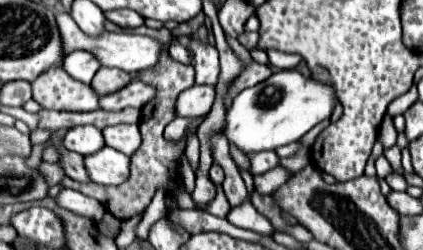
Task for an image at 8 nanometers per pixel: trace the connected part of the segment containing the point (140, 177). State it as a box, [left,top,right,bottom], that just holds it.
[59,52,193,220]

